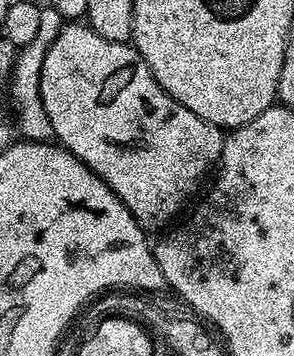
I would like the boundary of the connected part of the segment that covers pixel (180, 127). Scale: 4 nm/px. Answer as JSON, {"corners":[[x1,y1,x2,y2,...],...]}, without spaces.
{"corners":[[62,24,56,39,51,43,51,47,47,47,45,52,45,58,41,64,39,91,41,92,43,111,49,120,52,136,56,138,61,148,66,149,71,155,75,155,91,171,95,171,95,175,99,175,99,179,103,179,103,183,107,183,107,187,111,187,111,191,115,191,115,195,123,203,123,207,127,207,127,211,131,211,137,224,146,231,161,228,164,230,170,224,168,221,188,203,189,196,196,191,197,180,209,168,210,172,220,162,223,143,226,138,226,134,221,128,218,125,207,123,207,119,199,119,199,115,195,115,195,111,187,111,187,107,183,107,183,103,171,99,171,95,167,95,167,91,163,91,163,87,159,87,155,75,151,75,147,63,143,63,143,59,137,54,137,50,133,48,132,44,115,43,111,39,103,39,103,35,95,35,95,31,89,28,88,24]]}

